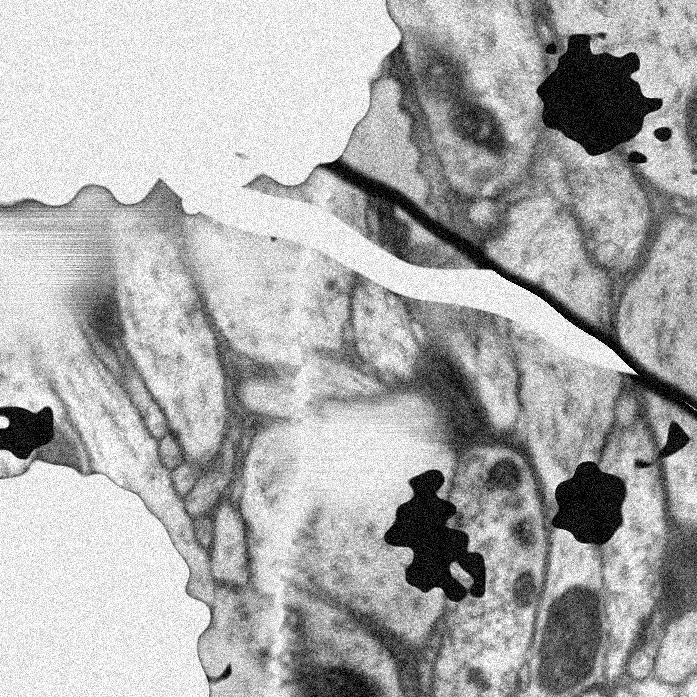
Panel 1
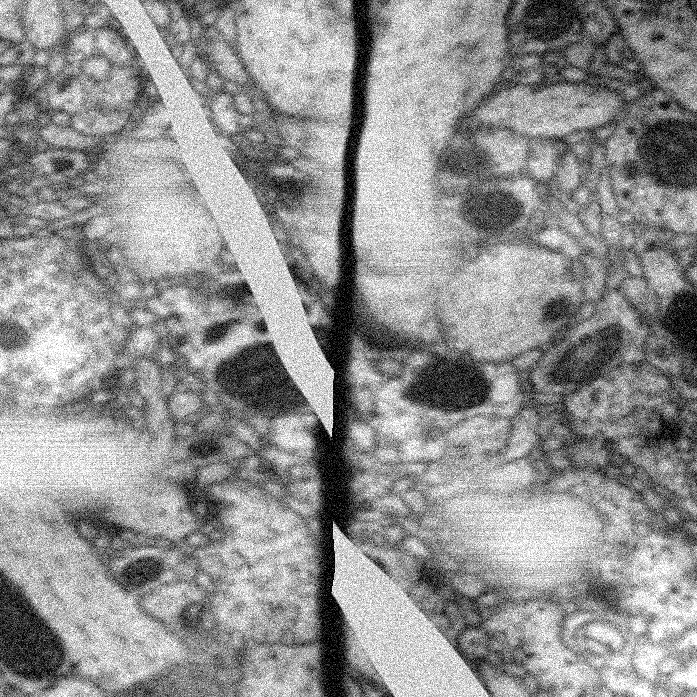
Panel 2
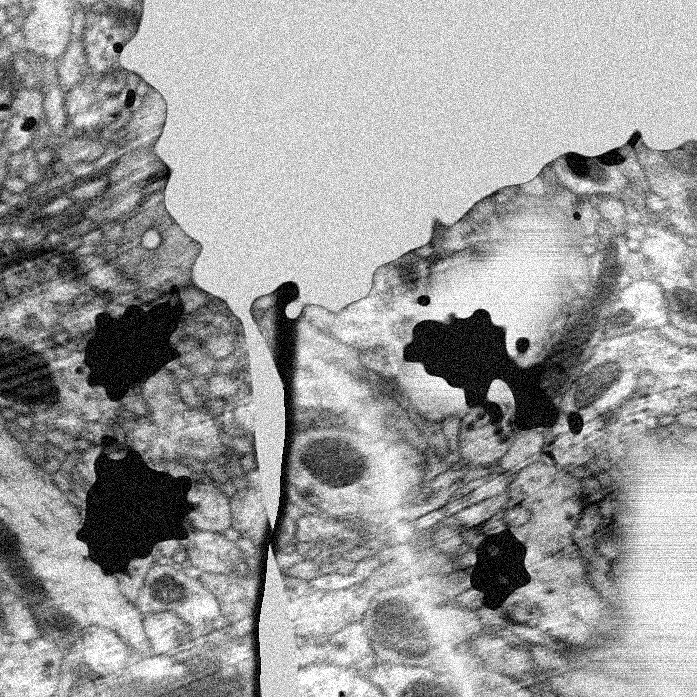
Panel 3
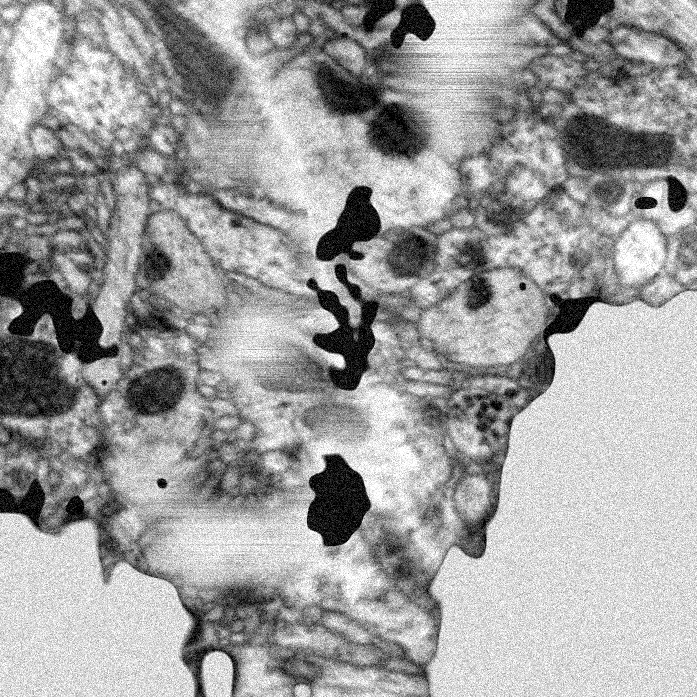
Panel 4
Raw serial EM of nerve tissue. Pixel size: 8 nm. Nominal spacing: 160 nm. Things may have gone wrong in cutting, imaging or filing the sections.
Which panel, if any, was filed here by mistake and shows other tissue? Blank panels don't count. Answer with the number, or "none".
1

